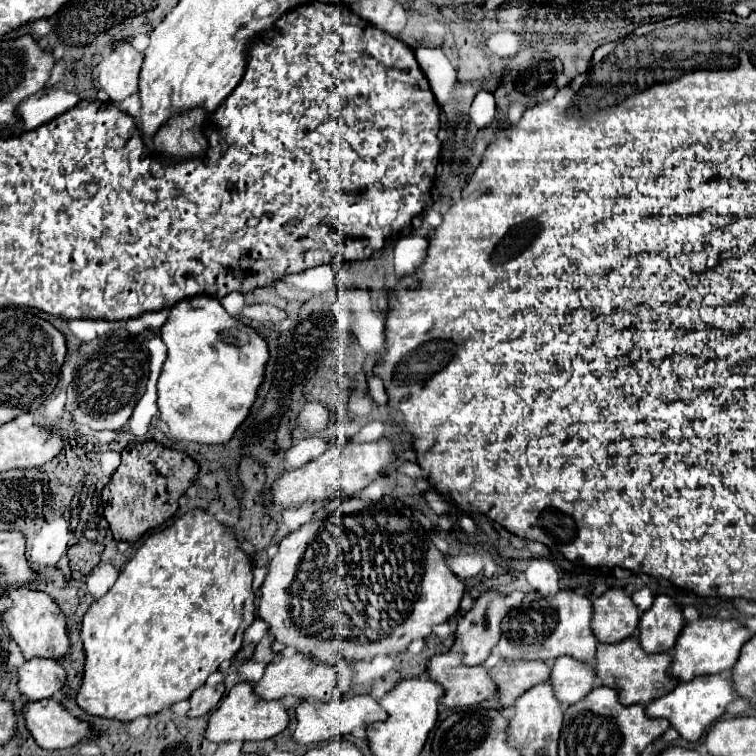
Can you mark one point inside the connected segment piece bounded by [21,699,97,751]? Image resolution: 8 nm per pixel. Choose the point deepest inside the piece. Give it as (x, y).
(51, 726)

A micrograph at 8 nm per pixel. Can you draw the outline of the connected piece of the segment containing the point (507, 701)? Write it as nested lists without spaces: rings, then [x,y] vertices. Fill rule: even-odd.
[[[501,659],[491,671],[497,685],[501,707],[511,707],[521,693],[549,679],[549,665],[541,661],[507,661]]]

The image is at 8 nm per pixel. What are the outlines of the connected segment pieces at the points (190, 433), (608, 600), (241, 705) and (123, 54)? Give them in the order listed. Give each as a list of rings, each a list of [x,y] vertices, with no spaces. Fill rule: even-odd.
[[[201,295],[179,301],[161,327],[161,339],[167,345],[167,359],[163,363],[157,381],[157,407],[161,419],[169,427],[169,433],[181,441],[195,443],[225,443],[233,437],[233,431],[247,417],[257,389],[261,385],[261,373],[269,359],[267,343],[251,327],[233,319],[217,297]]]
[[[609,589],[593,601],[593,635],[599,643],[619,643],[639,625],[639,609],[621,589]]]
[[[237,683],[219,703],[219,709],[215,709],[209,715],[209,725],[205,729],[205,739],[213,743],[225,743],[225,741],[261,741],[261,739],[271,739],[279,735],[285,727],[289,725],[287,711],[281,701],[265,701],[261,697],[253,697],[253,685],[251,683]]]
[[[121,43],[95,67],[95,81],[109,95],[113,103],[137,93],[137,73],[141,71],[143,55],[131,47],[131,43]]]

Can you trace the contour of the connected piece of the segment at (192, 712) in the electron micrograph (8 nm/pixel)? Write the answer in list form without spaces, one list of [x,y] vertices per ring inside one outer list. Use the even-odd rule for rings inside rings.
[[[223,683],[215,685],[215,687],[209,687],[209,685],[203,685],[199,687],[191,697],[189,697],[189,703],[191,703],[191,709],[187,713],[187,717],[201,717],[205,713],[209,713],[223,697]]]

